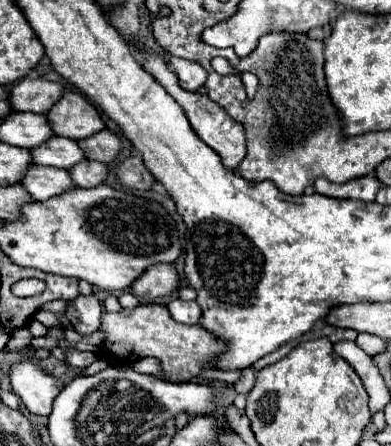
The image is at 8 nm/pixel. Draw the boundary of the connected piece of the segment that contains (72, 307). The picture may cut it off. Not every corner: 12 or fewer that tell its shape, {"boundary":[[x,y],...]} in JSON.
{"boundary":[[95,295],[67,305],[67,319],[81,335],[93,335],[101,321]]}

